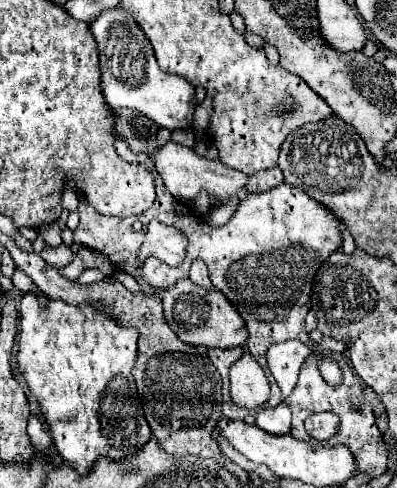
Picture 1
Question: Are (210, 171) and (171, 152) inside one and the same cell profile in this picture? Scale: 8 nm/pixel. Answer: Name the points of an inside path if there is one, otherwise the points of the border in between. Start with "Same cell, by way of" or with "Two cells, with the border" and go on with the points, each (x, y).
Same cell, by way of (190, 161)

